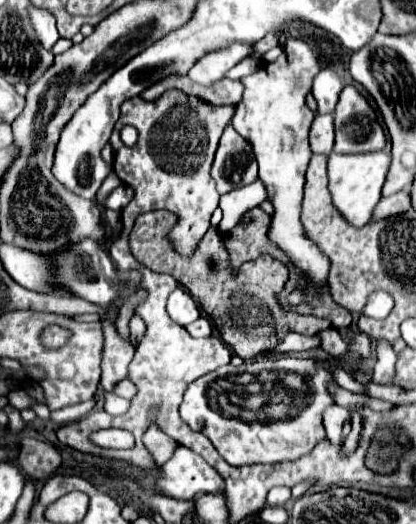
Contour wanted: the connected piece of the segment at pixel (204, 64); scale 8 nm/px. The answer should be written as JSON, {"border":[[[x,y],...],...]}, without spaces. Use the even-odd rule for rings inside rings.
{"border":[[[237,43],[237,47],[229,47],[229,51],[217,51],[217,55],[205,55],[205,59],[197,61],[197,65],[189,71],[189,79],[193,79],[203,87],[209,87],[217,83],[235,63],[249,57],[249,53],[251,45]]]}

